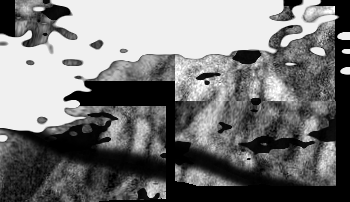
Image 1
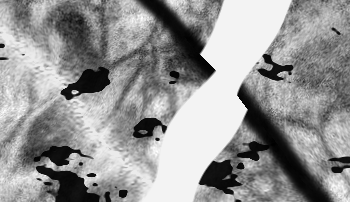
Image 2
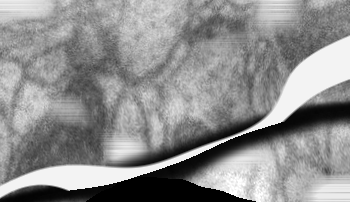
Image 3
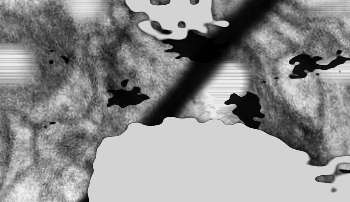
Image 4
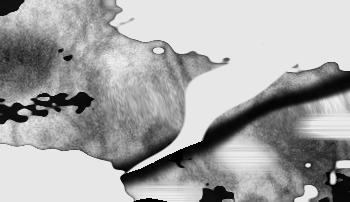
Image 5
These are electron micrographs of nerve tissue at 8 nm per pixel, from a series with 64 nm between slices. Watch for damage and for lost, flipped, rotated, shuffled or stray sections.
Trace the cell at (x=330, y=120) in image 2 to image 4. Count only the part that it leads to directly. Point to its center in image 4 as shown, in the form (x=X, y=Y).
(x=22, y=135)

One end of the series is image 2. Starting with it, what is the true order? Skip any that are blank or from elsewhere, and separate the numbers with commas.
2, 5, 4, 1, 3

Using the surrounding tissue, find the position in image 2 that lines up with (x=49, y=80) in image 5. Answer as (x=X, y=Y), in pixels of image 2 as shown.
(x=284, y=88)

